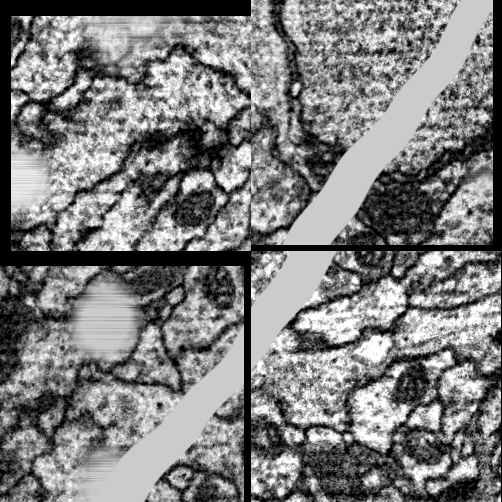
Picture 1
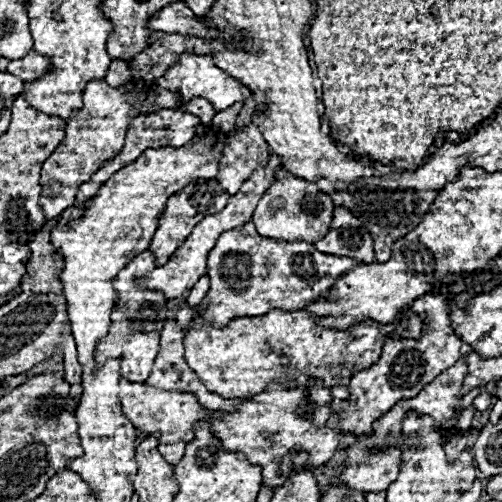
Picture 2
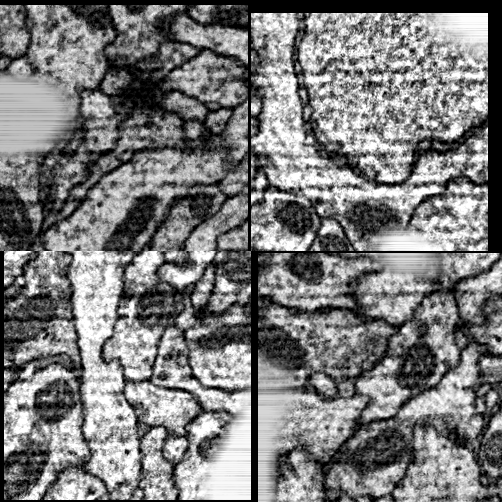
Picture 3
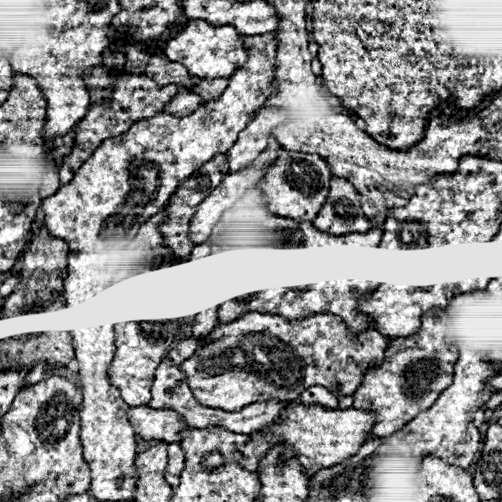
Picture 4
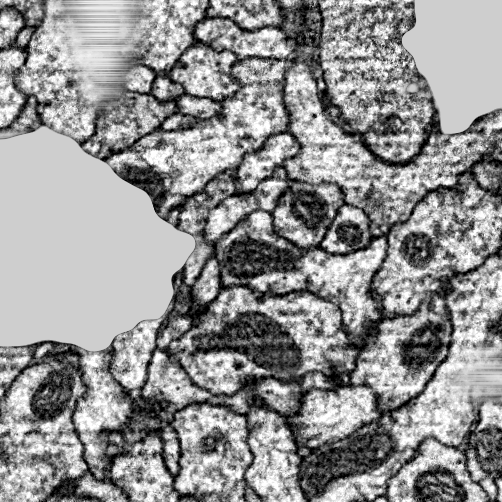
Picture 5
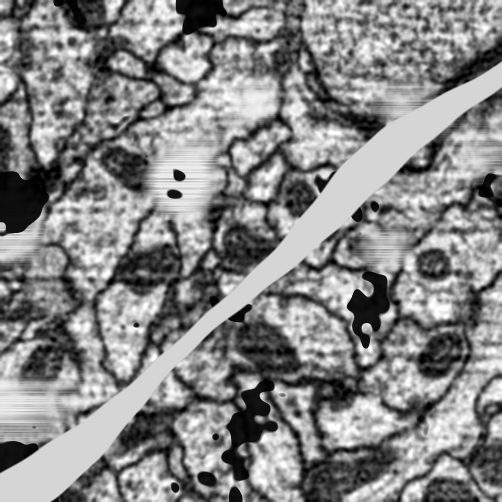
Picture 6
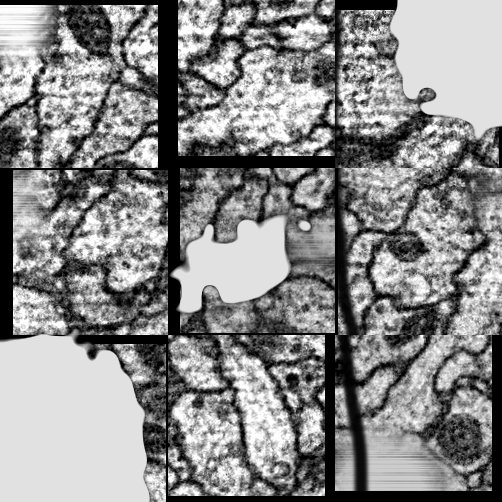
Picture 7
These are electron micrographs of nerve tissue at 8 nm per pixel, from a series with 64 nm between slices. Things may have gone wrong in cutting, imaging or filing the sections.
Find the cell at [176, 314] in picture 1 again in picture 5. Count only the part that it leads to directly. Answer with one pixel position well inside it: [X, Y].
[249, 255]

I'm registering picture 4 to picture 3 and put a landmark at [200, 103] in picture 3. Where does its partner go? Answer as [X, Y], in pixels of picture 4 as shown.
[200, 76]

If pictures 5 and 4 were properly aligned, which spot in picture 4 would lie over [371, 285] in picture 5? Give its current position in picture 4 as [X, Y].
[374, 299]

